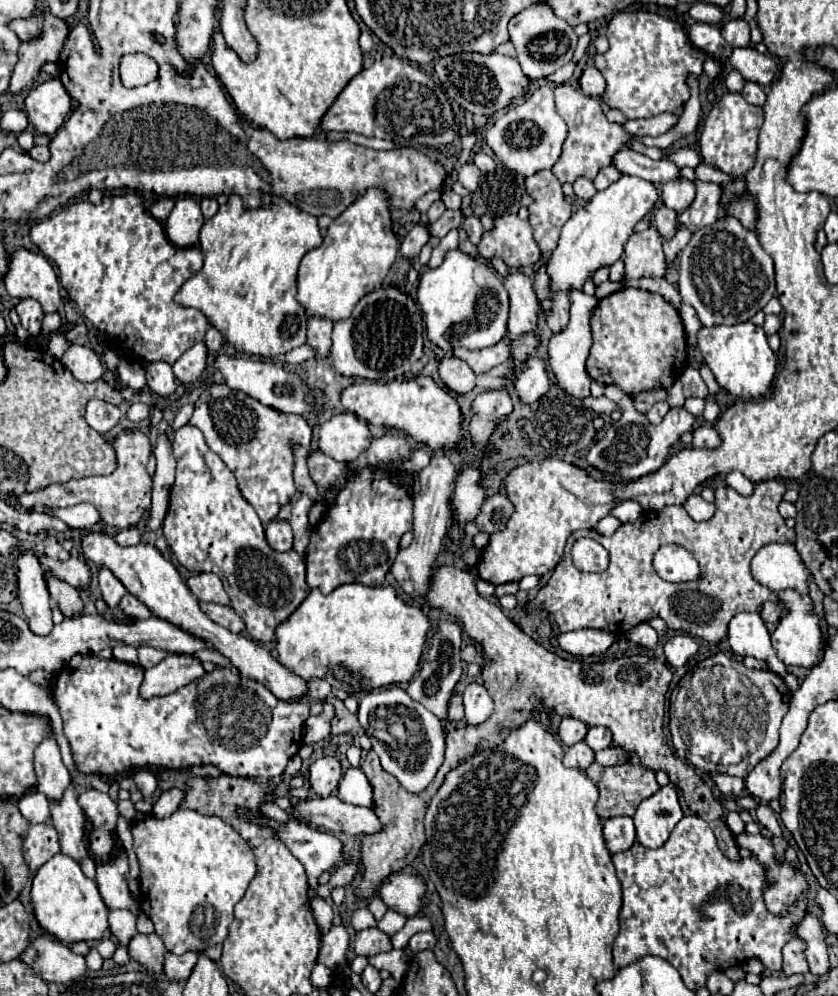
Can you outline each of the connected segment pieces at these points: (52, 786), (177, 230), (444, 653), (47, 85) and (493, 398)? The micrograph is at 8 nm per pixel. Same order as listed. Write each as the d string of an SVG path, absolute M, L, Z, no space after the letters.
M55 738L43 740L43 744L35 750L35 772L37 772L37 790L45 794L49 800L59 802L67 786L71 784L71 774L61 760L59 746Z
M179 198L171 216L165 222L165 230L169 240L175 246L187 248L199 242L199 230L205 224L205 218L199 208L199 200L195 198Z
M439 622L439 630L433 636L433 642L427 652L427 660L423 660L419 674L409 682L407 694L423 704L429 712L433 712L439 720L447 718L449 698L455 692L455 686L463 674L463 660L461 660L461 628L453 622Z
M59 78L33 86L23 102L29 122L41 134L55 134L71 110L71 98Z
M491 390L483 392L473 402L473 418L471 418L471 436L475 444L485 446L497 420L503 420L513 410L511 396L507 390Z

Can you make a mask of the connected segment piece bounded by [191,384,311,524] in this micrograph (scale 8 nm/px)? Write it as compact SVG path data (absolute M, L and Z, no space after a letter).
M213 384L195 402L191 424L201 428L207 446L225 462L235 474L239 492L255 508L263 524L277 518L277 512L297 490L293 484L293 456L291 442L299 440L303 446L311 442L309 424L295 414L281 414L259 400L227 388L227 384Z

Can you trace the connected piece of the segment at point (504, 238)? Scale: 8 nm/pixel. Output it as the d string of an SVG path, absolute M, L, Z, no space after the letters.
M517 214L495 218L495 228L483 234L483 240L477 248L483 258L489 260L493 256L501 256L505 264L513 268L533 266L541 260L531 226Z

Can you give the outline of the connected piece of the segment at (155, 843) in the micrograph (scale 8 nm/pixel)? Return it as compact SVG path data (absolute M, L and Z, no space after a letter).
M177 810L169 818L145 816L133 820L133 850L141 866L141 908L153 920L155 934L161 936L165 948L173 954L207 950L227 938L233 920L233 908L243 898L247 884L255 876L255 856L249 844L233 830L233 826L217 816L203 816L195 810Z

